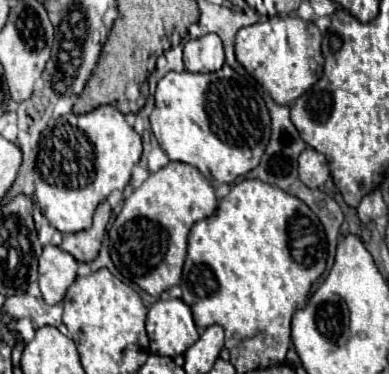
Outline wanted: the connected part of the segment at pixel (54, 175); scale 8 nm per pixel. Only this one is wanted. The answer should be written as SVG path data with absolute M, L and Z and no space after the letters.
M100 106L88 114L66 114L52 120L42 132L36 158L36 200L42 214L62 234L88 230L96 206L114 190L126 188L140 156L140 136L114 106Z

